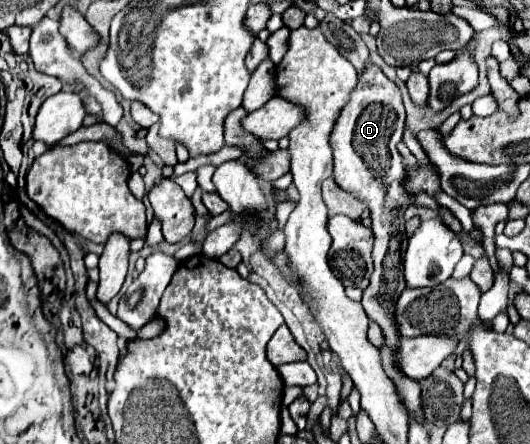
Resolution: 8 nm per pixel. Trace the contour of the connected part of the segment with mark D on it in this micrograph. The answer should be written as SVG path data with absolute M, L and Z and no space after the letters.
M369 63L367 69L361 73L359 83L351 93L351 99L343 107L331 133L331 147L335 157L333 177L343 191L359 197L371 209L371 219L373 219L371 229L375 233L375 247L373 247L375 271L371 275L367 289L363 291L361 305L369 315L369 319L379 323L381 329L385 331L385 345L379 349L383 357L383 369L395 381L397 391L405 407L409 409L409 415L415 415L425 423L425 417L421 411L419 383L403 377L403 373L399 373L399 369L395 367L395 347L399 343L399 335L393 321L393 311L395 311L399 293L405 289L403 253L407 249L407 235L405 235L403 211L407 209L407 201L411 199L403 187L405 163L397 151L397 143L403 137L403 127L405 127L405 109L403 109L399 87L391 79L387 79L377 65Z

